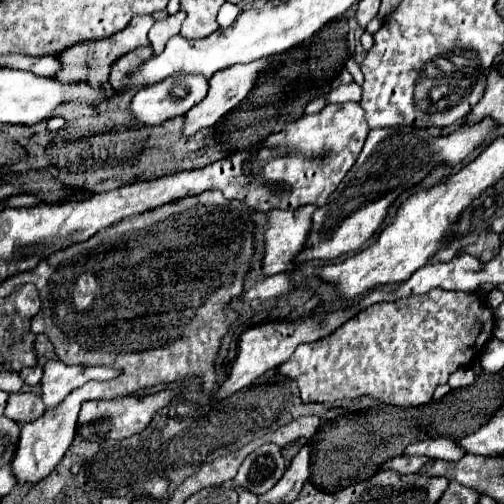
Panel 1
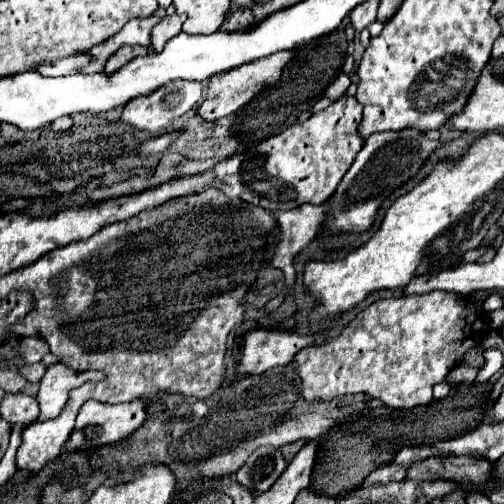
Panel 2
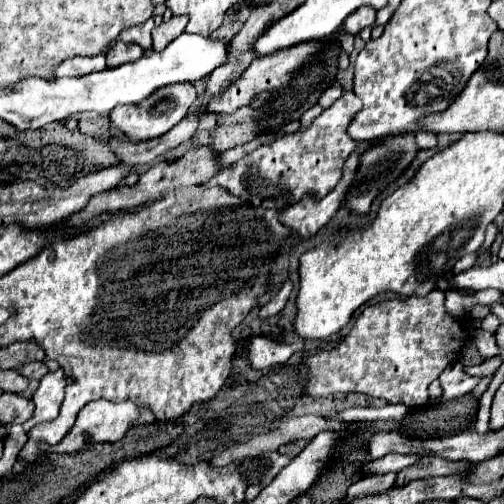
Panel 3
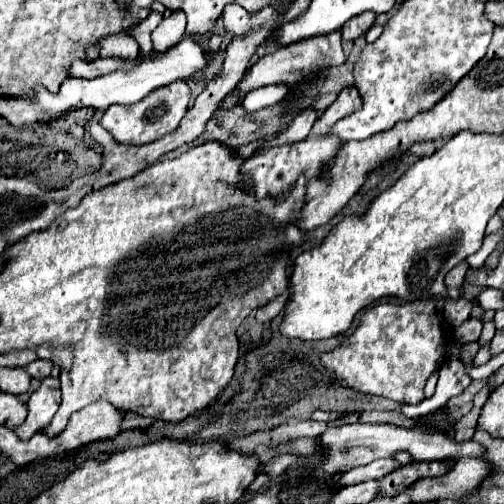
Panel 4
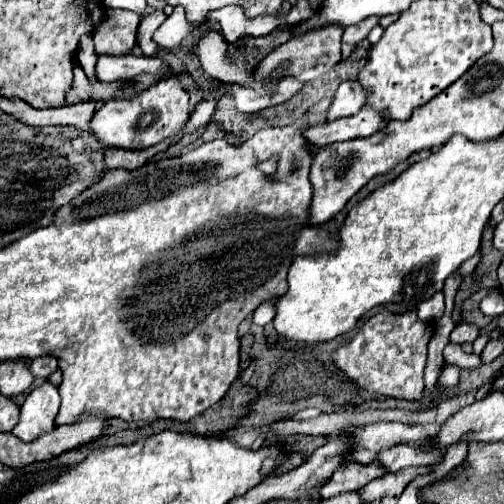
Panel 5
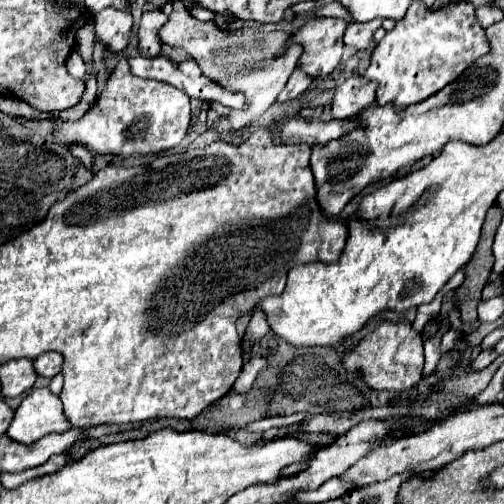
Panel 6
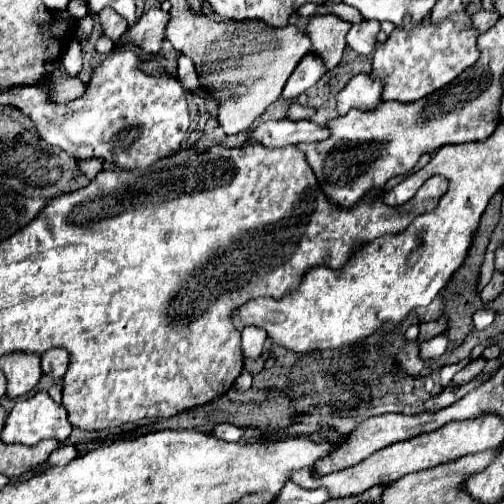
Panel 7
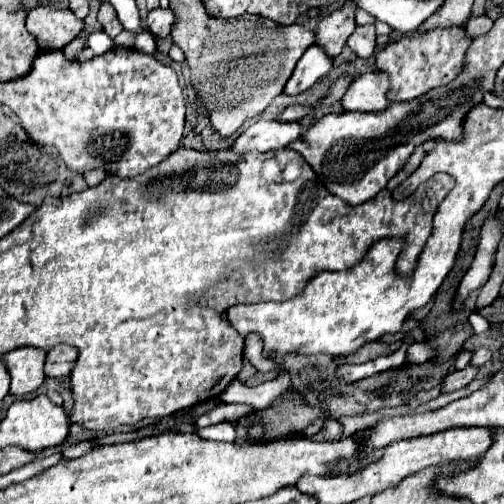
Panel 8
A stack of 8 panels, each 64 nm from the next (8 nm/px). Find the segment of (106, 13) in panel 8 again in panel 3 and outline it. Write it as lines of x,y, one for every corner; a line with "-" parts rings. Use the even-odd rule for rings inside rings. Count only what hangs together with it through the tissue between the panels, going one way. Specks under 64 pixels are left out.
118,44
112,52
114,52
114,56
106,54
106,60
108,60
106,66
108,68
116,68
116,66
120,66
120,64
124,64
128,60
136,60
136,58
140,58
144,54
144,50
140,46
136,46
136,44

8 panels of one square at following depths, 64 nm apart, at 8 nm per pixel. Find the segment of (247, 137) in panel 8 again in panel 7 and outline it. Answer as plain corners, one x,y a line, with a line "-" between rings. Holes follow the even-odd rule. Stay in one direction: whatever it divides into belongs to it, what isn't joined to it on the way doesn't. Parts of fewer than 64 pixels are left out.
270,120
260,124
248,134
248,140
258,140
266,148
282,148
300,142
320,142
330,136
326,124
316,124
312,120

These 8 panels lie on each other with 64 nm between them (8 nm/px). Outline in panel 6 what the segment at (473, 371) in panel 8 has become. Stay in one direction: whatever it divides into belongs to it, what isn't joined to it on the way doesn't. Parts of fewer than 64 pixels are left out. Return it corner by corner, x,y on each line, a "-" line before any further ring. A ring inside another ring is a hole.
494,348
482,350
482,352
478,354
478,358
472,362
472,368
474,368
474,370
482,370
482,368
486,368
490,362
494,362
496,358
498,358
498,354
494,352

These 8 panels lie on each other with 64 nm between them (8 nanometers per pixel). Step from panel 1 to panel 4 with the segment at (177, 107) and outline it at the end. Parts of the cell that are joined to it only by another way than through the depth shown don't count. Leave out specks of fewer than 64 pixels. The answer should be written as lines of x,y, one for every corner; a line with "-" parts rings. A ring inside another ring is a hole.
176,80
176,82
172,82
172,84
164,86
164,88
156,88
156,92
150,92
138,104
132,104
132,106
114,104
112,108
108,108
104,112
100,124
120,144
132,144
132,146
148,144
148,142
154,142
158,138
162,138
164,134
176,130
180,120
188,112
188,104
190,104
190,88
188,88
188,84
184,80

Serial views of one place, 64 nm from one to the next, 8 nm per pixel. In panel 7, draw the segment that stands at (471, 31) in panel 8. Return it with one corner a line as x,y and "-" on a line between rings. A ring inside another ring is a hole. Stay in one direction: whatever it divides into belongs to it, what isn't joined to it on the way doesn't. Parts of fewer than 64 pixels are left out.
478,10
478,12
472,16
474,26
478,28
478,32
486,32
488,28
492,28
498,18
500,18
498,10

